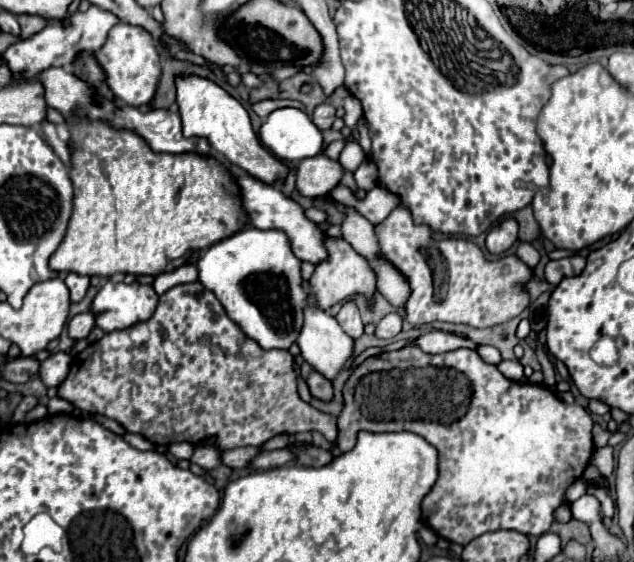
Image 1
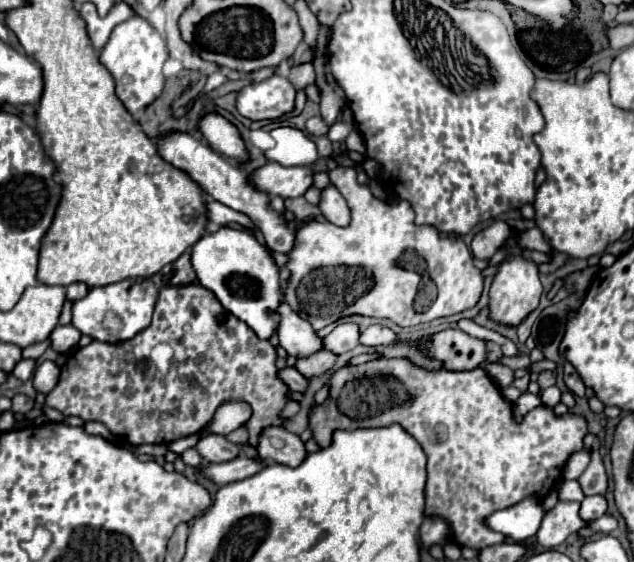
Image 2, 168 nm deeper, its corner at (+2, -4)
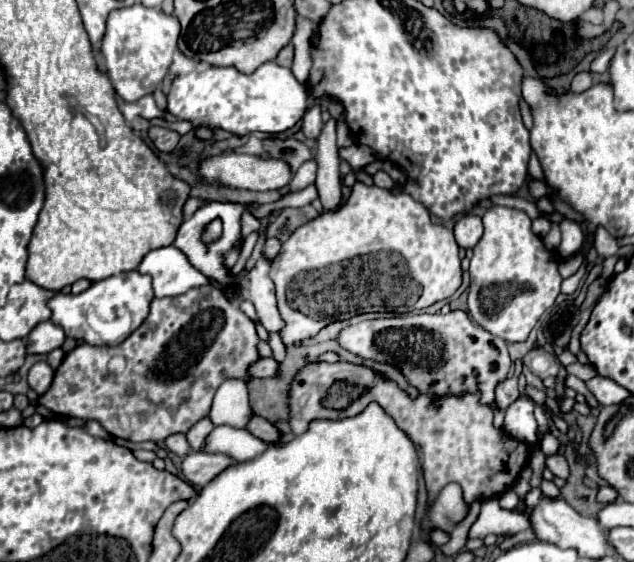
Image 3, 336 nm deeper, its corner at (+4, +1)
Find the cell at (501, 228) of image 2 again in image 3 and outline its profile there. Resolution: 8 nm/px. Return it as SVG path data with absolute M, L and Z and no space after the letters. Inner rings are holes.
M468 214L468 216L462 216L456 226L454 226L454 236L456 236L456 242L460 248L474 248L478 244L478 238L482 238L482 218L480 216L474 216L474 214Z

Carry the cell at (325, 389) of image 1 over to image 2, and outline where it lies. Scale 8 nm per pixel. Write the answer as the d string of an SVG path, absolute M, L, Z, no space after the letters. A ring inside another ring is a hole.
M284 367L278 371L278 379L290 389L290 391L304 391L308 387L308 381L304 375L300 375L294 367Z

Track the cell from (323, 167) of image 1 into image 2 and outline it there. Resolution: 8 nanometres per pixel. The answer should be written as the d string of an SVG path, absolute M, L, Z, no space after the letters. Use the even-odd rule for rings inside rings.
M268 161L266 165L252 171L252 177L248 177L248 181L252 181L258 191L286 199L304 195L312 185L312 175L314 171L306 167L284 167L280 163Z

